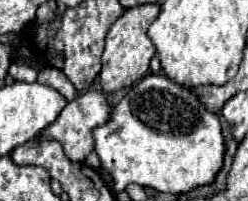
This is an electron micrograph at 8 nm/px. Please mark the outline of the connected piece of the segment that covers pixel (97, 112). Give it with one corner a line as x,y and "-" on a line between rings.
86,91
86,93
80,93
74,101
70,101
62,113
58,115
58,119
46,127
46,131
42,131
42,137
44,139
58,139
64,147
64,153
68,159
72,161
84,161
88,157
88,153
94,151
94,129
102,127
104,123
110,121
110,103
106,99
104,93
100,91

